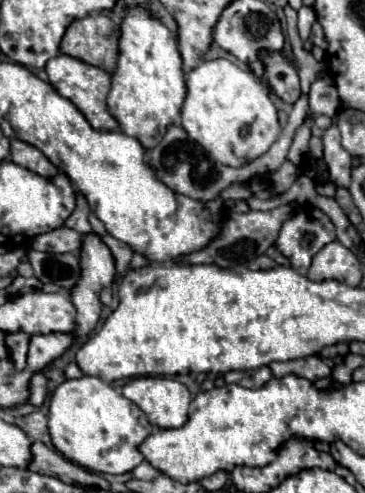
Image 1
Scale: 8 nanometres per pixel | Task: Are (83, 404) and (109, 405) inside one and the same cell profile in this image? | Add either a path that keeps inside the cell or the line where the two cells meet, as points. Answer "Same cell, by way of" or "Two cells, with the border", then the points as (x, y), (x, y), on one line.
Same cell, by way of (96, 402)

